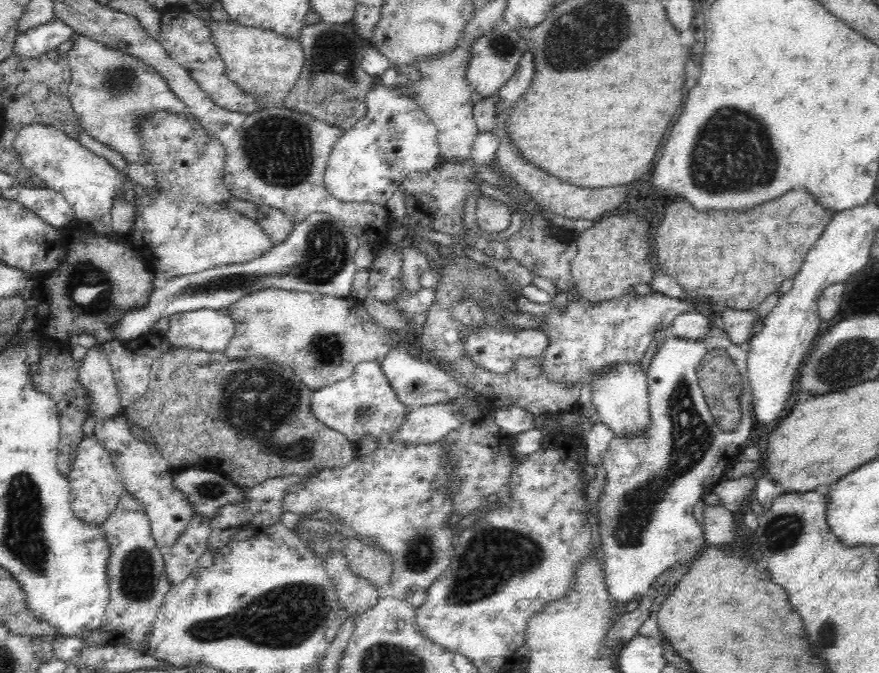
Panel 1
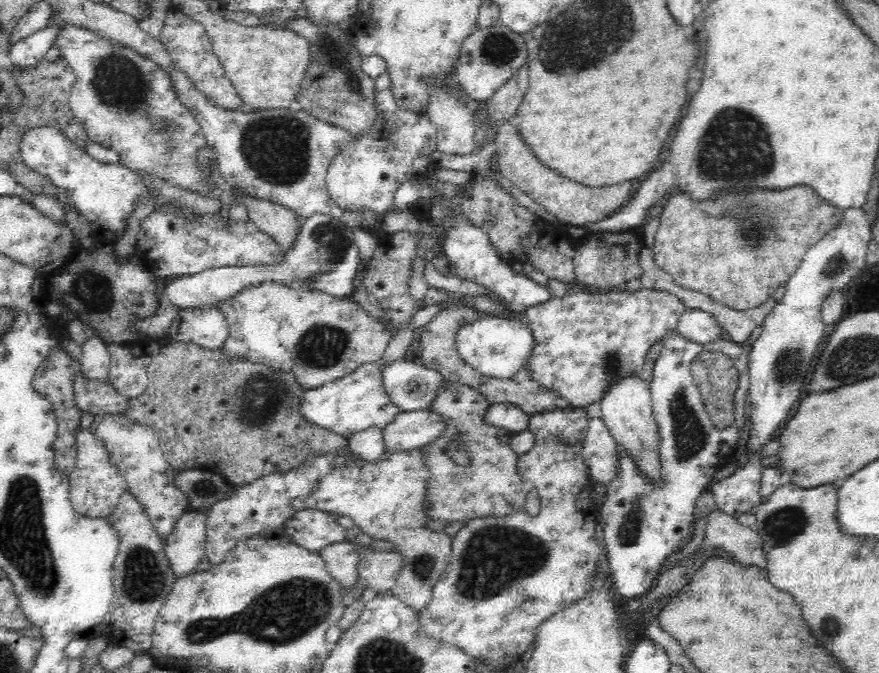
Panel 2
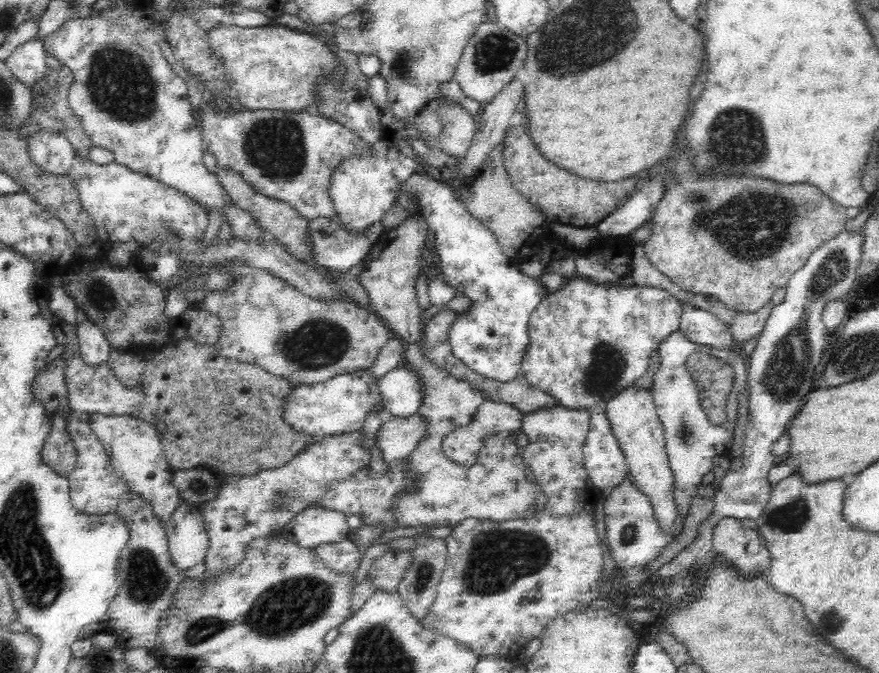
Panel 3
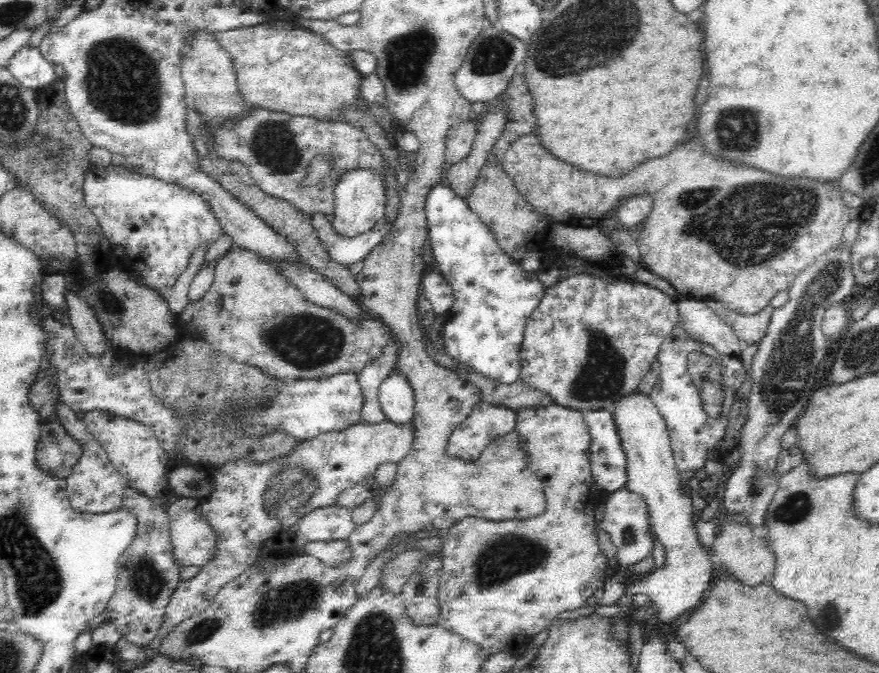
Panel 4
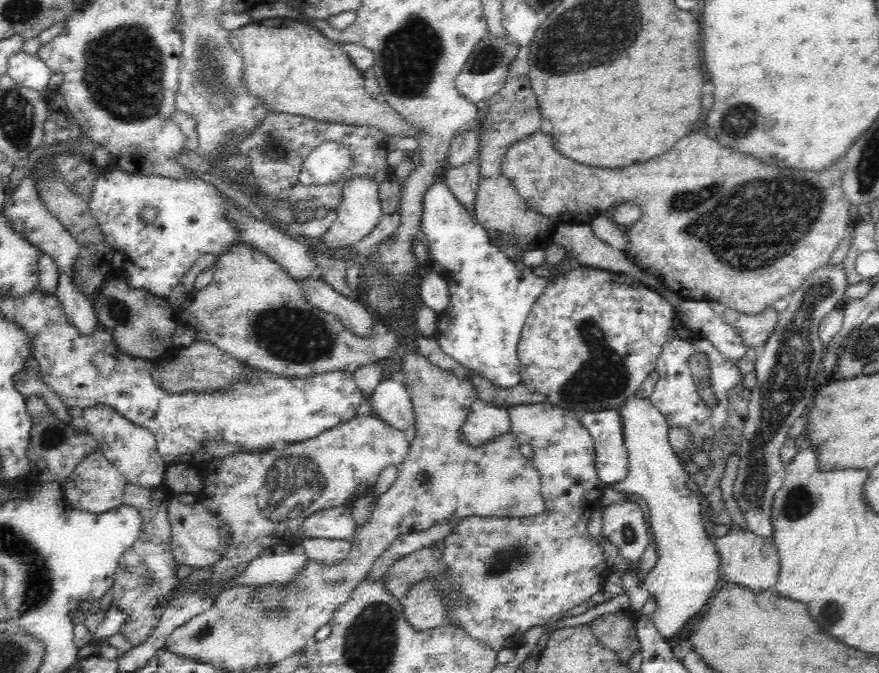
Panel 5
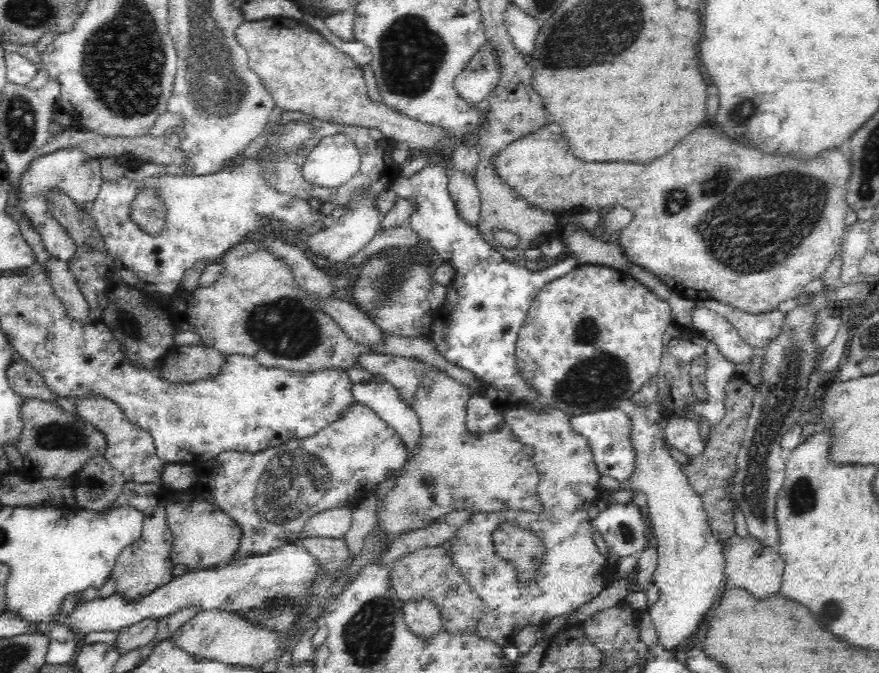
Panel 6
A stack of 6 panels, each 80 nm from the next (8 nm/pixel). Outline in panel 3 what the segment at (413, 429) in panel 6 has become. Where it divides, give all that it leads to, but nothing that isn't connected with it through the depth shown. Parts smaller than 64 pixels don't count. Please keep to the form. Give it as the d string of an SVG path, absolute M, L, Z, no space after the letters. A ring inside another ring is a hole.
M401 364L380 380L384 408L391 416L410 416L418 413L424 402L424 377L420 371Z

